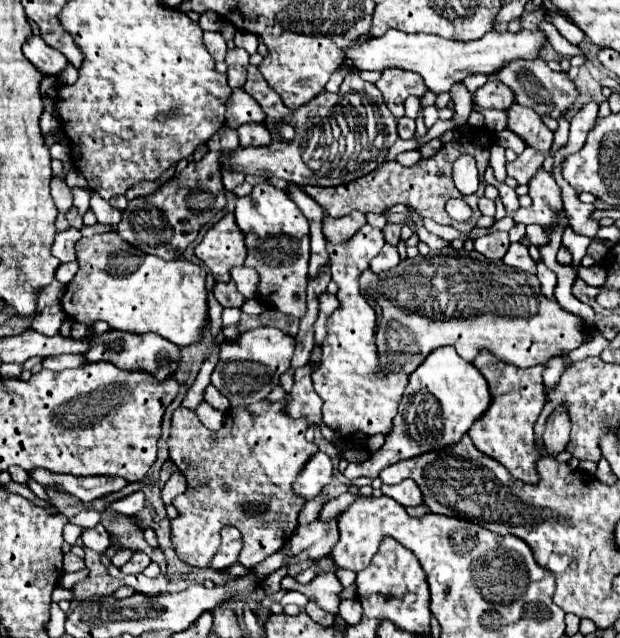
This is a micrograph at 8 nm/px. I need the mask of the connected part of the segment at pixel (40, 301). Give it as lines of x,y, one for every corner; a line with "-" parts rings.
53,280
49,286
45,286
45,288
41,288
39,290
39,298
37,298
37,312
41,312
45,306
51,306
51,304
59,304
59,300
61,300
61,296
63,296
63,290
65,290
65,286
61,284
61,282
57,282
57,280

